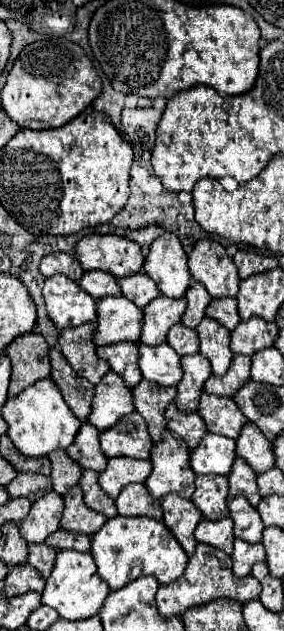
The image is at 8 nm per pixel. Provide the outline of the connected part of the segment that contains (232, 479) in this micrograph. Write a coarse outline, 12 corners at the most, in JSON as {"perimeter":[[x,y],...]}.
{"perimeter":[[241,458],[229,474],[229,496],[257,506],[257,474]]}

